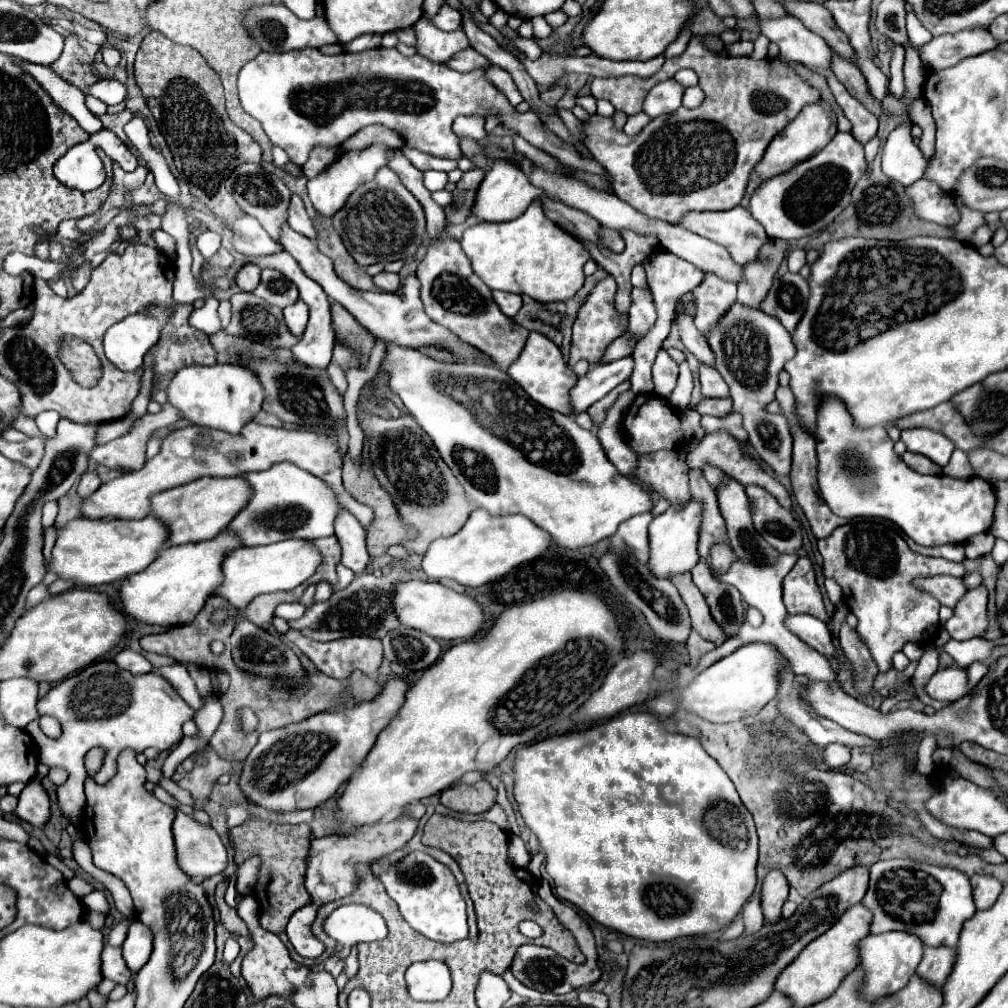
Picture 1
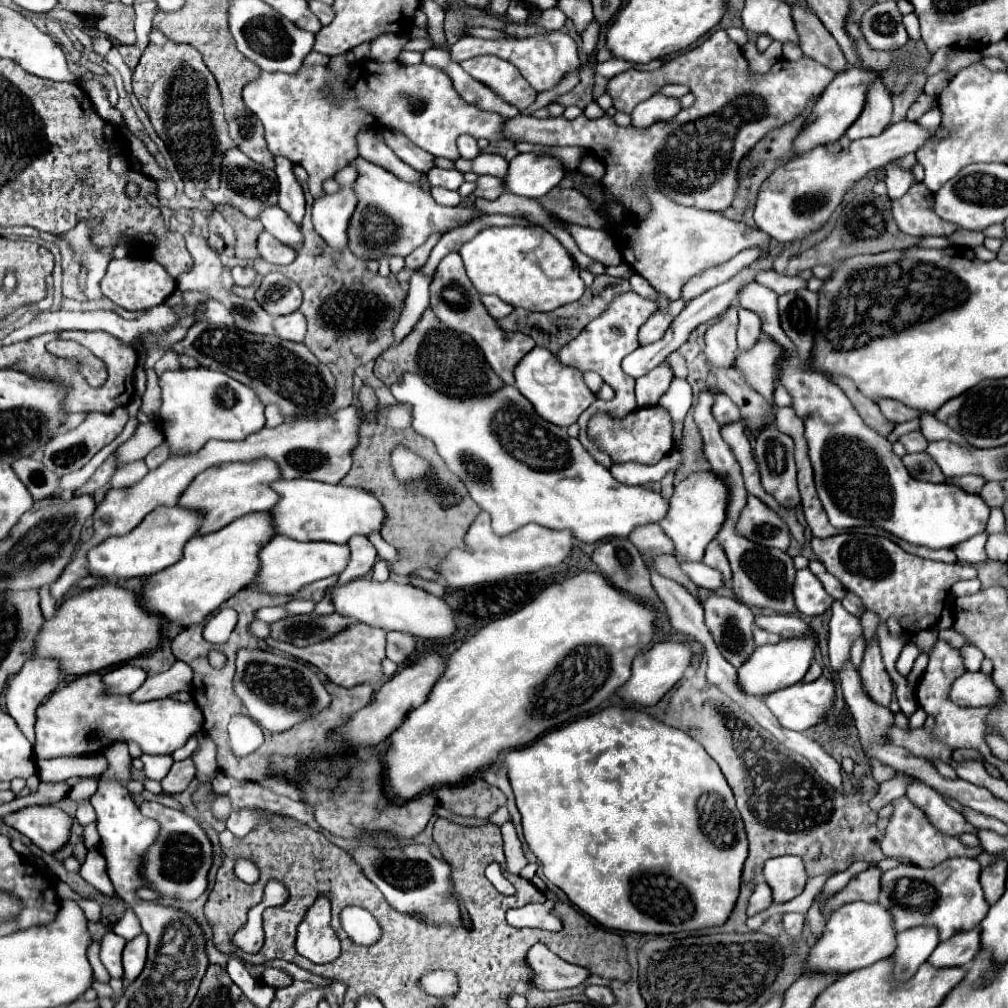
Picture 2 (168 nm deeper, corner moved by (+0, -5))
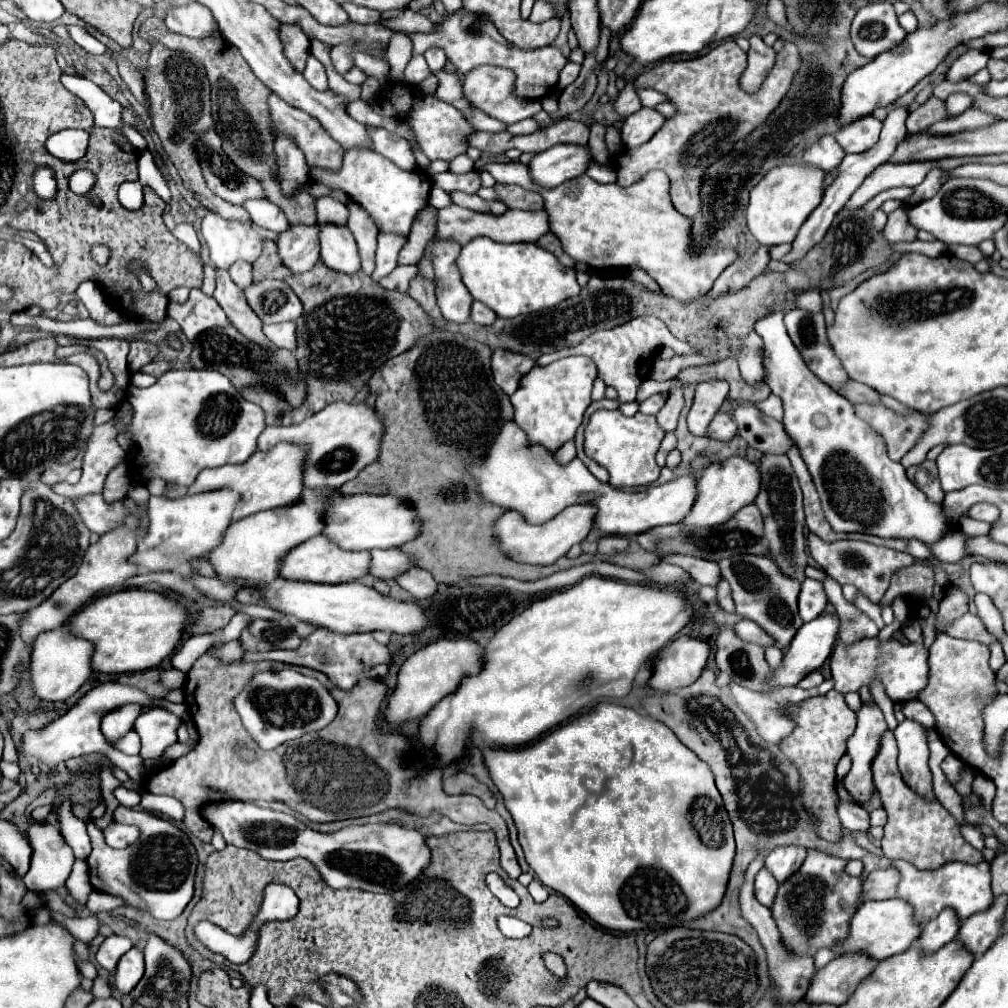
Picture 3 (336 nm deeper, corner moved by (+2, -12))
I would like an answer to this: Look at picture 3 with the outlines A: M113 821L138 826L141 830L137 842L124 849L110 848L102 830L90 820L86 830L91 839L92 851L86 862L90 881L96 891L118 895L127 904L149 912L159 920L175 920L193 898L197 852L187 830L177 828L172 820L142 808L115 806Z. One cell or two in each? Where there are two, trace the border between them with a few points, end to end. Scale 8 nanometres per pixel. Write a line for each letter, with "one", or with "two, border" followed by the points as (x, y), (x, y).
A: one

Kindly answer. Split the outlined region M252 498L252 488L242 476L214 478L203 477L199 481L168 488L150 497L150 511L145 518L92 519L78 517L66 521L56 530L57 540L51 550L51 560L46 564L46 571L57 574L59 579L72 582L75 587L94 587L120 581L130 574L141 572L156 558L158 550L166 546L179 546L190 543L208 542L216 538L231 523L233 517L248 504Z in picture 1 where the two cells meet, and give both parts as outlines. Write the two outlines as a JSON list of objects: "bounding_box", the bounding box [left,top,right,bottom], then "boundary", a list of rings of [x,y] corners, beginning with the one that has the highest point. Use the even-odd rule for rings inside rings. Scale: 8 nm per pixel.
[{"bounding_box":[149,475,252,547],"boundary":[[[240,475],[227,478],[203,477],[199,481],[152,494],[149,515],[165,526],[166,547],[208,542],[223,532],[251,498],[252,488]]]},{"bounding_box":[46,515,166,588],"boundary":[[[151,515],[137,520],[78,517],[58,527],[56,534],[46,571],[72,582],[77,588],[112,583],[141,572],[166,542],[165,526]]]}]

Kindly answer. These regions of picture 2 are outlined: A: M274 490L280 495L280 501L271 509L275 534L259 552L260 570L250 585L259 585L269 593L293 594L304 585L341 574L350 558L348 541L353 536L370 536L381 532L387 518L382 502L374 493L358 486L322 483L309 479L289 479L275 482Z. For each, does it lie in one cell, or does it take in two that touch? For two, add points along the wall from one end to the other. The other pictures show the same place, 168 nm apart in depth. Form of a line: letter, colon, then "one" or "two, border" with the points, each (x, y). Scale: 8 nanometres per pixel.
A: two, border (276, 536), (285, 535), (298, 540), (326, 540), (346, 544)

